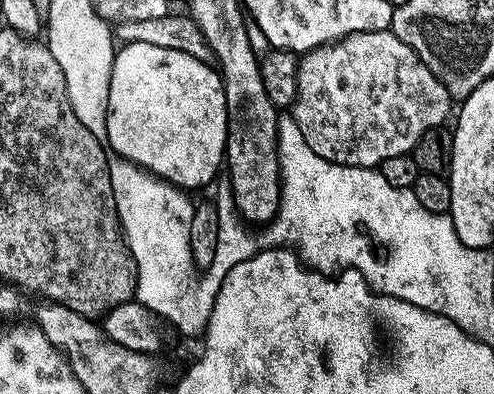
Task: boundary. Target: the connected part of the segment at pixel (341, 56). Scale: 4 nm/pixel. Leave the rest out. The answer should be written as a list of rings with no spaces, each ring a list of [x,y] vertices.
[[[391,30],[357,32],[305,53],[298,64],[298,99],[292,105],[292,115],[308,146],[320,158],[349,168],[377,169],[388,158],[413,153],[419,138],[429,128],[445,125],[450,112],[449,90],[421,59]]]

